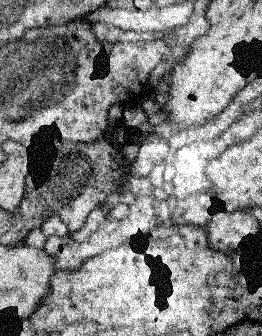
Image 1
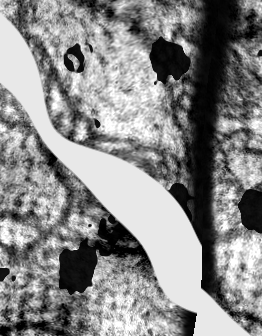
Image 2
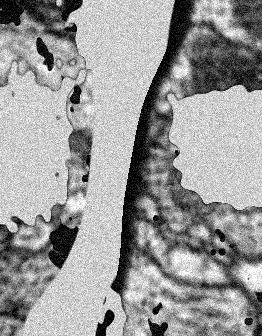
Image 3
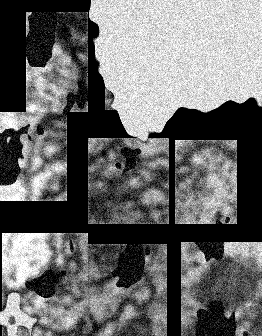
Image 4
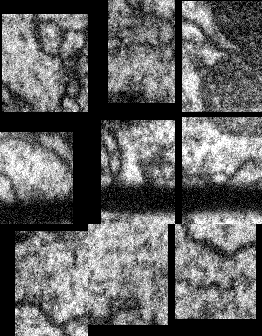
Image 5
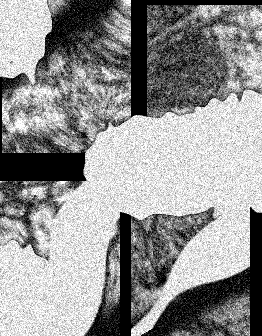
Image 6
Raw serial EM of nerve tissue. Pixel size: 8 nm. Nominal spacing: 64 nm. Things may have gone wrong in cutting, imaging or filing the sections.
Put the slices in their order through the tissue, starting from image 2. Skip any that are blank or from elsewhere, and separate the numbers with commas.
2, 3, 1, 6, 5, 4

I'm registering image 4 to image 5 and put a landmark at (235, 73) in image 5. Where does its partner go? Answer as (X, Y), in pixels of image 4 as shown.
(244, 295)

